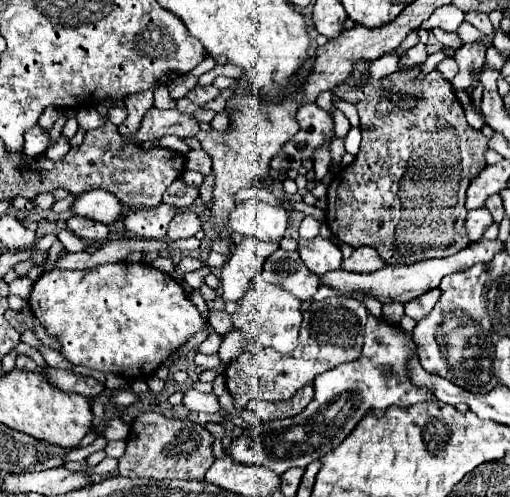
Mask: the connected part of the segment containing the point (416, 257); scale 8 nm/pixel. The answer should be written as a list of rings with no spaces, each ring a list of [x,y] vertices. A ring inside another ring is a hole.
[[[419,68],[395,72],[373,88],[369,88],[369,84],[363,88],[351,88],[349,82],[333,90],[335,96],[345,98],[357,106],[363,140],[353,164],[341,168],[329,184],[327,226],[341,242],[351,246],[373,246],[387,264],[397,266],[445,258],[471,244],[465,232],[465,192],[469,182],[485,168],[483,154],[487,150],[487,138],[481,130],[475,130],[467,124],[463,106],[459,104],[453,86],[437,70],[433,70],[423,82],[415,80],[417,72]],[[389,92],[413,96],[417,98],[417,106],[397,108],[387,98]]]

